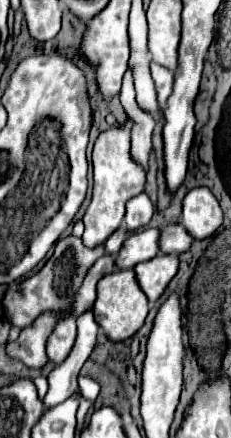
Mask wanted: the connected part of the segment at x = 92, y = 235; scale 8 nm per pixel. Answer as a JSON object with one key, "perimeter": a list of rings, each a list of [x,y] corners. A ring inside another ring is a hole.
{"perimeter":[[[128,121],[120,129],[108,129],[100,133],[94,145],[92,163],[94,163],[94,195],[88,205],[88,211],[84,215],[86,231],[82,235],[82,243],[90,249],[102,245],[122,223],[124,219],[124,205],[128,199],[136,197],[144,191],[146,173],[142,165],[138,165],[130,155],[130,129],[132,121]]]}

